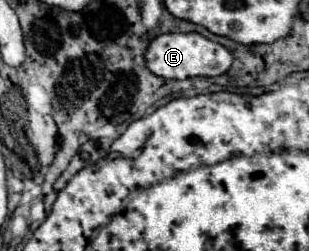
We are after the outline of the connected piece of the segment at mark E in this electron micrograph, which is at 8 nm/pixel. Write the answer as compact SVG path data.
M198 32L160 34L150 42L146 50L146 64L150 66L150 72L162 78L176 78L176 80L186 80L192 76L220 76L230 70L232 62L234 62L234 56L228 48L200 36Z

